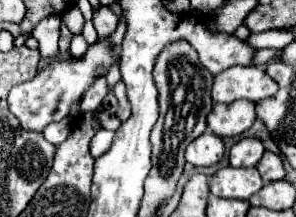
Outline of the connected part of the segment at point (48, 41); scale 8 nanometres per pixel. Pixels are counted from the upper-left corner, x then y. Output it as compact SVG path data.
M46 16L32 30L32 36L40 42L38 50L44 58L56 58L56 54L58 54L58 28L60 28L60 18Z

